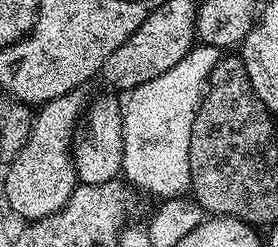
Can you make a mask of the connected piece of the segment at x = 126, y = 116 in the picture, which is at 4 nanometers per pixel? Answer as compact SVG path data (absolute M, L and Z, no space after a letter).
M199 43L172 70L164 70L160 78L152 78L140 86L131 88L122 109L122 133L124 134L124 154L122 155L123 177L127 176L138 188L151 192L157 198L185 197L190 192L190 143L192 126L196 122L198 107L212 70L220 58L219 49Z

